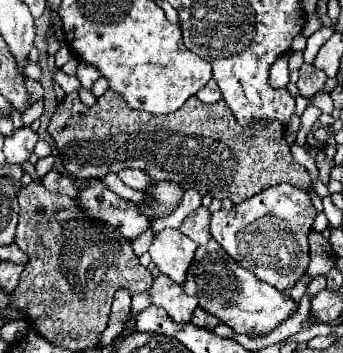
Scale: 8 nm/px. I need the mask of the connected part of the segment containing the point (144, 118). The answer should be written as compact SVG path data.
M111 89L101 95L93 107L85 107L79 101L77 91L73 91L67 95L65 103L57 107L49 123L49 133L55 139L59 153L63 155L65 169L79 179L101 179L107 173L117 173L129 167L141 169L153 179L177 181L183 189L195 189L201 195L211 195L217 199L229 197L233 203L241 203L279 183L289 183L303 191L313 191L307 169L293 161L291 149L285 141L283 123L273 121L265 127L239 127L225 101L219 101L217 105L205 105L197 97L189 97L189 101L185 101L177 113L153 117L149 113L137 113L129 109L125 99Z

